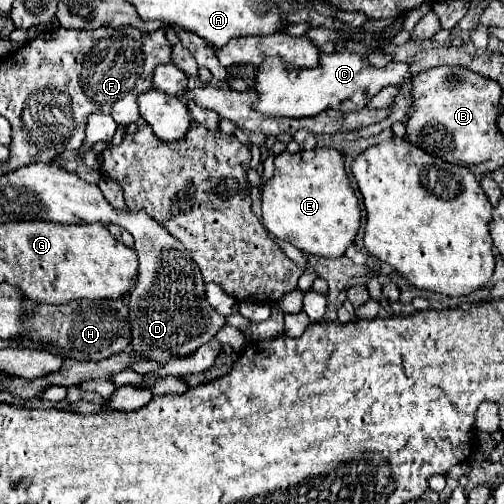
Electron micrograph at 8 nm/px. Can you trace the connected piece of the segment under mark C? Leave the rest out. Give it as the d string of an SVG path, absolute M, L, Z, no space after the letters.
M337 51L331 55L321 55L319 67L315 69L287 69L281 57L267 57L255 73L255 93L257 101L253 109L269 117L313 117L327 107L341 109L343 113L363 109L373 95L377 95L387 85L401 85L407 77L407 63L393 61L391 65L377 69L365 59L351 51Z

